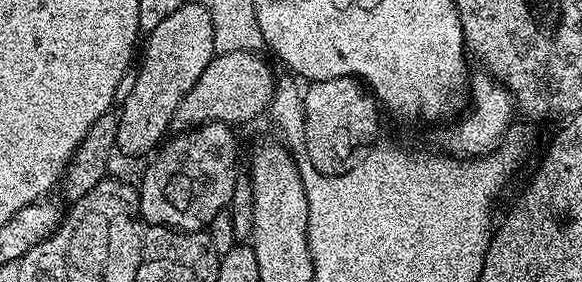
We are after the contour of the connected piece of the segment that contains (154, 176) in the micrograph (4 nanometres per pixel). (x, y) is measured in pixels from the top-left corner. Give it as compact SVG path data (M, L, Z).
M202 123L199 127L193 127L191 131L181 131L179 133L173 134L171 138L169 138L167 142L165 142L163 146L161 146L159 150L157 150L155 154L151 156L151 159L153 158L152 164L150 164L149 167L145 169L144 176L142 176L140 179L140 195L138 191L139 218L143 219L146 223L153 223L159 227L171 227L174 231L182 231L187 233L189 231L205 230L214 217L217 217L220 211L225 210L225 208L231 204L232 198L234 197L234 185L236 184L238 168L236 168L236 135L232 131L235 130L233 130L233 128L227 123Z

